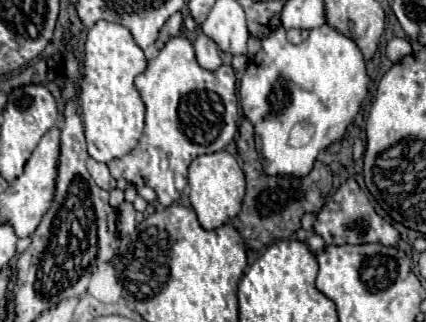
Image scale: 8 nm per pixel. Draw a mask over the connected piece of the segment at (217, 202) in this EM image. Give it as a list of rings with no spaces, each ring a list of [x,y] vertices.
[[[225,150],[203,154],[189,164],[189,188],[189,200],[193,210],[197,212],[199,224],[205,230],[215,230],[233,220],[241,212],[241,202],[245,196],[245,174],[237,160]]]

